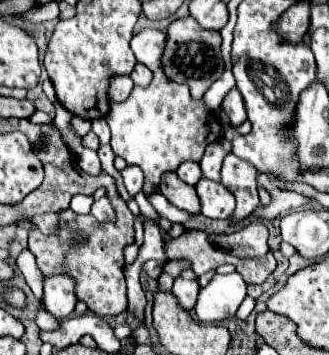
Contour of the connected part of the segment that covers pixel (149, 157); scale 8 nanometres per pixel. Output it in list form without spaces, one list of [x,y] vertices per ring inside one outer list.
[[[146,28],[140,30],[134,38],[132,38],[132,52],[136,56],[138,62],[146,64],[152,72],[154,72],[154,80],[148,88],[138,88],[134,86],[132,94],[122,102],[122,104],[110,104],[110,112],[106,114],[108,126],[112,130],[112,150],[114,154],[122,156],[128,164],[138,164],[144,170],[146,176],[146,184],[144,184],[144,192],[152,194],[154,186],[160,184],[160,176],[168,170],[176,170],[184,160],[194,160],[200,162],[204,148],[214,142],[220,136],[220,124],[214,120],[214,116],[206,110],[202,100],[192,100],[190,98],[190,90],[184,84],[174,84],[168,82],[168,78],[164,76],[164,72],[160,70],[160,54],[164,50],[164,42],[166,42],[166,34],[154,28]]]

